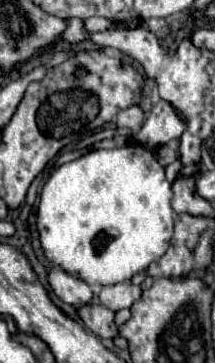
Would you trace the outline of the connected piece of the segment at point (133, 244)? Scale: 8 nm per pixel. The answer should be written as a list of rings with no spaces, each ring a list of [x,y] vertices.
[[[143,145],[93,150],[65,163],[47,179],[37,207],[37,231],[45,257],[89,285],[129,281],[169,247],[171,197],[165,169]]]

